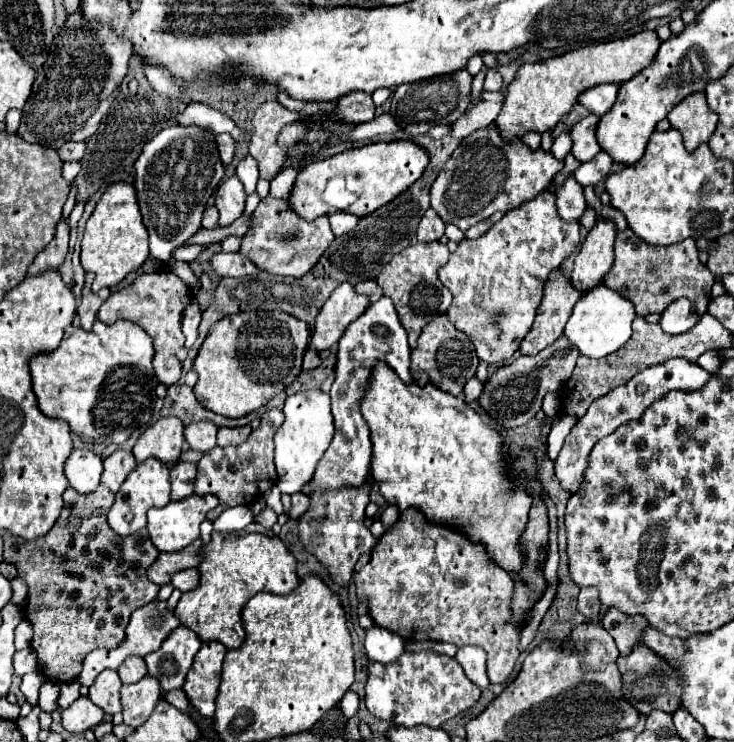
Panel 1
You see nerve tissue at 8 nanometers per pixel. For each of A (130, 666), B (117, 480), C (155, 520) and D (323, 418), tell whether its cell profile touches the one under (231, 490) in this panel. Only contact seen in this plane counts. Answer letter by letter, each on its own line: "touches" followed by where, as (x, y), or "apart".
A: apart
B: apart
C: touches (213, 495)
D: touches (274, 445)

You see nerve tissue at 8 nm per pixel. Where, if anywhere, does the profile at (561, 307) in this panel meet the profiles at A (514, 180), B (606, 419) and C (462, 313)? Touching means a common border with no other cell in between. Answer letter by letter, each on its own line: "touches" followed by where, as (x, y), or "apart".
A: apart
B: apart
C: touches (537, 307)

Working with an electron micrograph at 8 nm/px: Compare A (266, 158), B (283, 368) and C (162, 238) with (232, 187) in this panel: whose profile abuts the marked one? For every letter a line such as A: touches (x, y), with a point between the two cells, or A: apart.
A: apart
B: apart
C: touches (215, 190)

